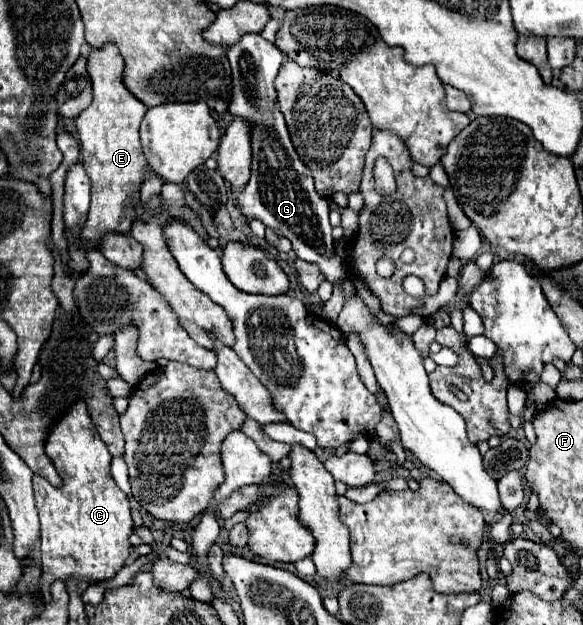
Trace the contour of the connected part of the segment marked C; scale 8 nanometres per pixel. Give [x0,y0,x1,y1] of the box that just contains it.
[34,401,134,603]

